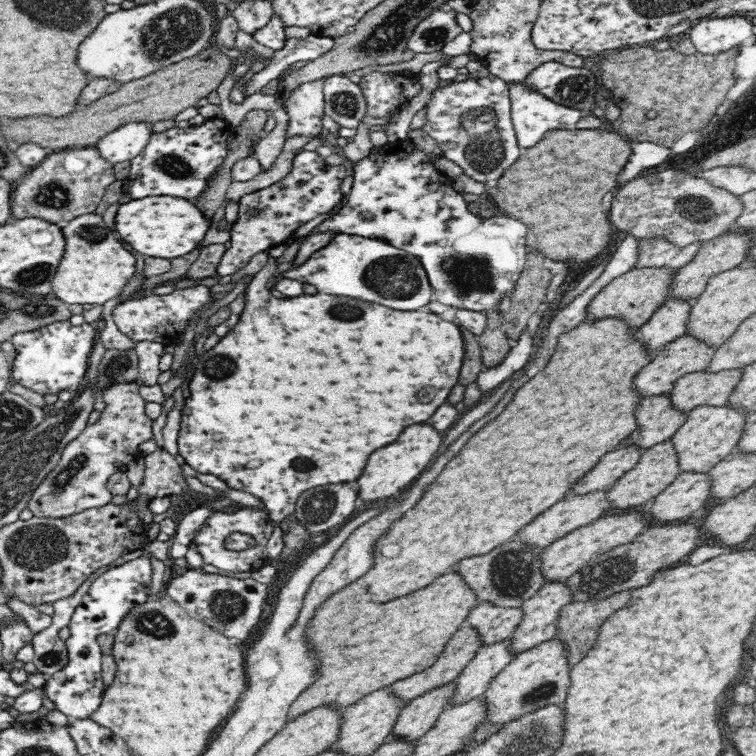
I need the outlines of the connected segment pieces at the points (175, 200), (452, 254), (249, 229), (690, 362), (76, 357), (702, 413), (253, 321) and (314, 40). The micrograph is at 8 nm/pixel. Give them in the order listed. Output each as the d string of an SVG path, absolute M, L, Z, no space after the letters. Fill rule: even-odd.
M168 195L146 196L120 204L114 217L114 234L142 255L171 260L193 252L210 223L193 200Z
M388 142L375 147L370 155L352 165L353 184L345 205L332 217L314 227L312 233L335 232L378 238L404 250L423 264L433 288L434 300L459 309L491 310L506 292L513 292L526 262L526 226L508 216L478 217L468 211L461 193L453 188L454 180L435 168L435 159L416 150L411 142Z
M304 150L294 155L291 172L283 180L269 188L248 192L238 200L238 217L230 224L230 248L216 266L217 277L238 272L259 252L291 241L294 230L318 214L330 212L340 200L340 185L344 179L344 165L329 165L315 151Z
M690 335L678 337L676 340L666 344L666 346L663 346L662 352L654 360L650 360L650 364L646 364L646 368L642 368L638 372L638 376L634 378L636 392L642 394L644 398L652 396L652 394L660 396L670 393L673 384L678 379L681 379L682 376L706 370L710 360L712 360L712 356L714 356L715 349L694 337L690 337Z
M69 320L53 322L36 328L30 332L19 332L11 338L16 351L16 357L11 369L11 378L38 394L58 394L60 390L68 390L76 394L85 382L86 368L89 367L90 352L93 351L94 339L98 338L98 332L93 324L82 323L79 326L72 325Z
M700 406L686 413L686 422L670 436L670 443L676 451L676 463L680 472L707 473L718 462L724 460L736 447L744 424L746 411L736 411L732 407Z
M269 257L267 264L252 276L244 290L244 312L238 324L212 350L208 352L204 350L204 353L196 358L192 365L194 372L192 372L189 384L190 396L185 399L186 404L182 409L181 427L177 438L180 456L183 456L185 462L194 470L202 474L214 474L223 480L228 488L248 492L263 500L268 516L273 520L273 531L270 540L266 542L268 558L271 561L275 561L283 554L285 538L280 523L292 517L299 496L308 488L356 480L362 474L372 450L378 450L398 440L400 432L406 426L426 422L436 412L436 408L448 398L452 386L458 382L458 372L460 372L462 356L464 356L464 346L462 346L464 342L462 342L462 334L458 326L442 320L438 314L432 314L432 312L422 312L422 310L398 312L380 304L370 304L370 302L350 300L350 298L334 298L330 294L314 294L314 296L302 294L296 298L282 298L282 300L274 298L266 284L275 268L275 258ZM426 386L436 388L436 396L428 404L418 400L418 392Z
M312 34L307 38L292 38L287 40L281 49L274 51L270 60L268 60L268 64L262 70L255 72L242 84L244 87L242 91L244 98L255 95L271 80L276 80L286 66L290 66L290 64L301 60L306 60L306 62L314 60L326 54L331 48L334 48L334 45L335 38L319 37Z

